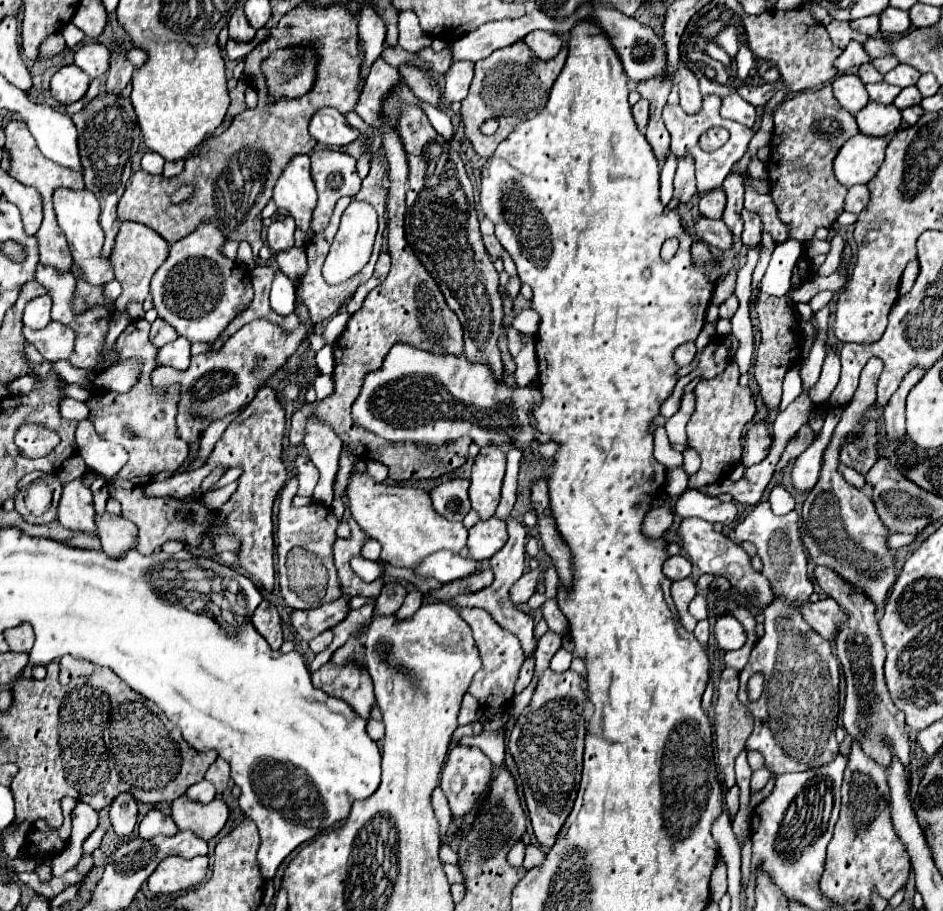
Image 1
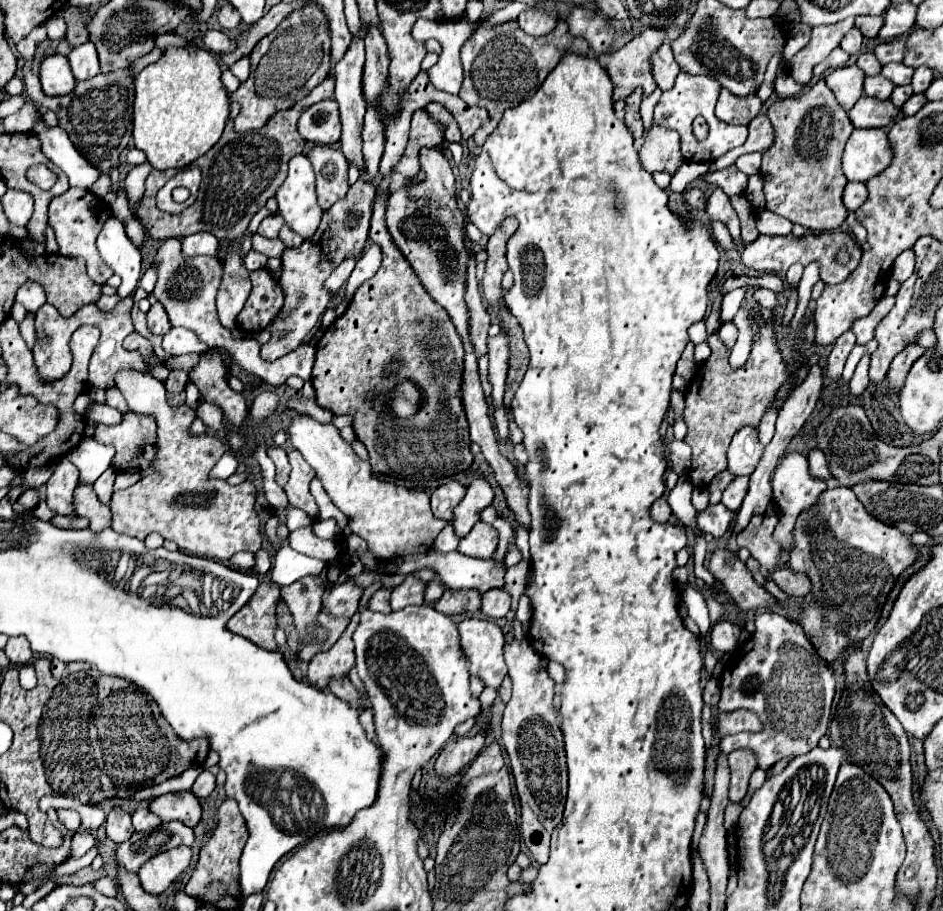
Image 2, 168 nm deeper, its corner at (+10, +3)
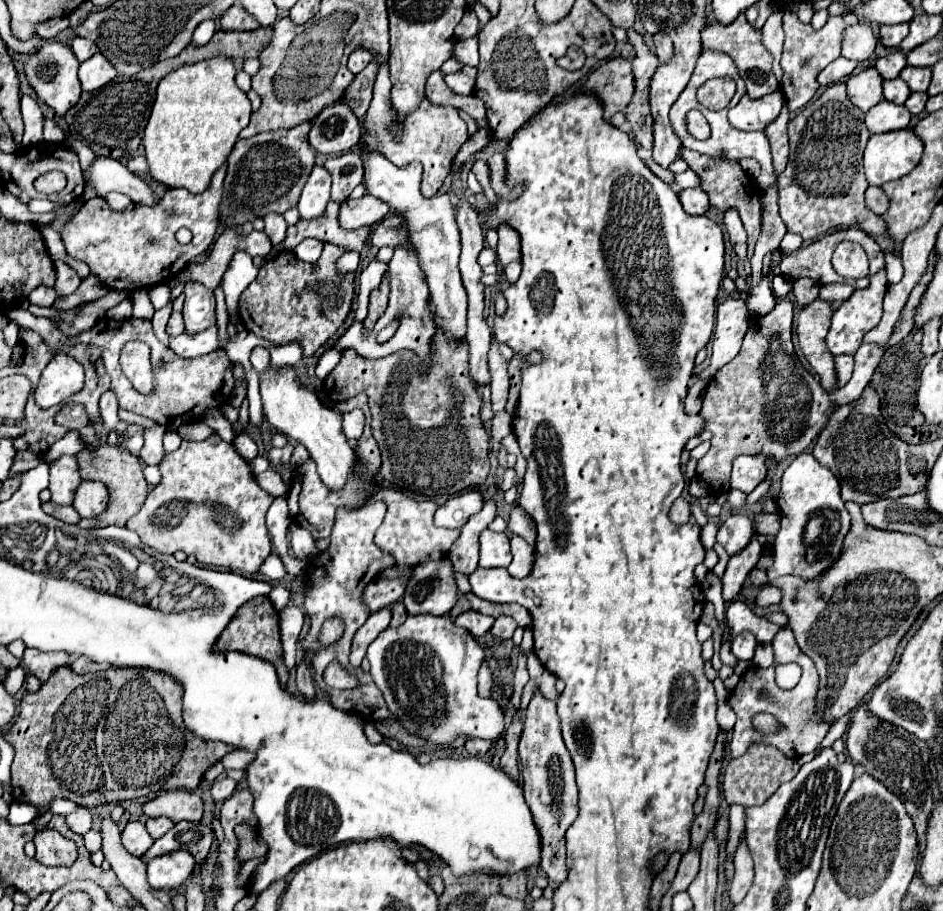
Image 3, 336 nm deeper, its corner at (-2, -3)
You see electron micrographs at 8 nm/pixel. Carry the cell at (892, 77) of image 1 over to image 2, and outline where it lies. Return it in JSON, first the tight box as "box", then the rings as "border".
{"box":[881,63,913,85],"border":[[[887,63],[887,65],[883,65],[881,75],[887,77],[895,85],[907,85],[907,83],[911,83],[913,69],[903,65],[903,63]]]}

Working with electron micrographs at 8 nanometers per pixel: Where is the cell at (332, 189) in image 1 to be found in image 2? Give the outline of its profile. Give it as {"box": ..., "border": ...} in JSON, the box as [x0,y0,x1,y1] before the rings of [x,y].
{"box":[307,145,349,211],"border":[[[315,145],[307,153],[315,177],[317,177],[317,199],[319,207],[327,211],[333,203],[345,197],[349,191],[347,183],[347,159],[341,155],[339,149],[333,149],[329,145]]]}

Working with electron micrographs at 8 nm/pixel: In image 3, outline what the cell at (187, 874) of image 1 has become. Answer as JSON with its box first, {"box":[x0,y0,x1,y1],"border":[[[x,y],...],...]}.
{"box":[147,851,195,891],"border":[[[173,851],[161,857],[155,857],[147,863],[147,877],[153,889],[175,891],[179,889],[189,875],[193,873],[195,859],[189,851]]]}

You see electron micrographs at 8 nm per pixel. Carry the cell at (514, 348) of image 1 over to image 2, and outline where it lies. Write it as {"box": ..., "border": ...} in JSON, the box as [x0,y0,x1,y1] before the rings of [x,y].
{"box":[465,257,491,357],"border":[[[471,257],[469,261],[469,275],[467,275],[467,293],[465,293],[465,301],[469,307],[469,315],[471,315],[471,339],[473,339],[473,347],[477,357],[481,357],[483,353],[487,353],[487,329],[491,323],[489,313],[485,311],[483,303],[481,303],[481,295],[477,289],[477,279],[475,279],[475,259]]]}

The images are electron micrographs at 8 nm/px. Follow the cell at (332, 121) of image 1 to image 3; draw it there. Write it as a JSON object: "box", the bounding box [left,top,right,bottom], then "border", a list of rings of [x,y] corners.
{"box":[309,101,361,155],"border":[[[345,101],[325,107],[315,119],[309,131],[309,145],[317,153],[337,155],[349,151],[361,139],[361,123],[351,113]]]}

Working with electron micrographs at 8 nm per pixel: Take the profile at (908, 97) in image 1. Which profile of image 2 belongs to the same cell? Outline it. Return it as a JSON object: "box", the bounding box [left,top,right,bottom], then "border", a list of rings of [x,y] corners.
{"box":[891,85,913,109],"border":[[[909,85],[895,87],[895,89],[893,89],[893,93],[891,93],[891,103],[893,103],[897,109],[901,109],[901,105],[903,105],[911,95],[913,95],[913,89],[911,89]]]}

